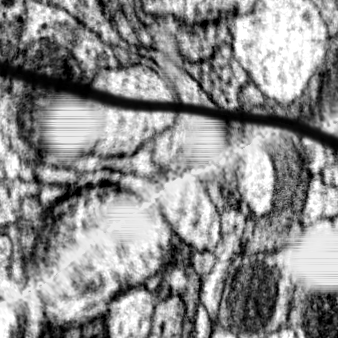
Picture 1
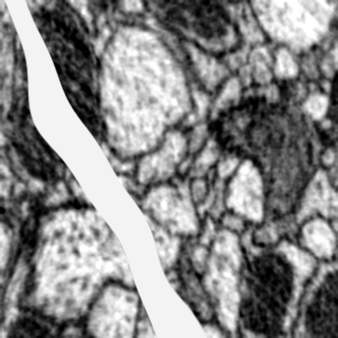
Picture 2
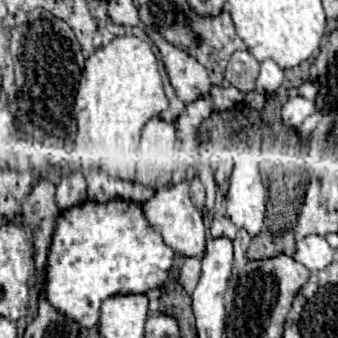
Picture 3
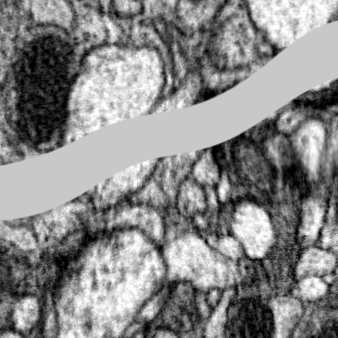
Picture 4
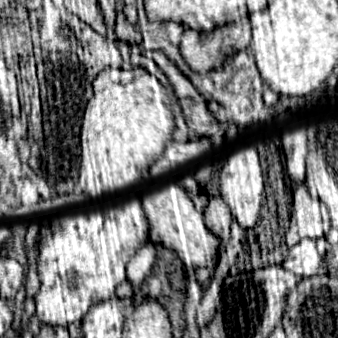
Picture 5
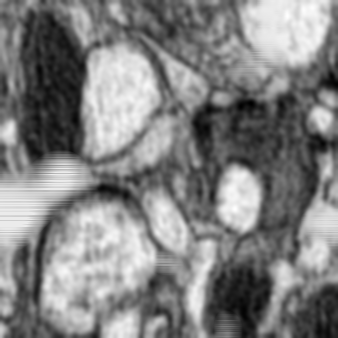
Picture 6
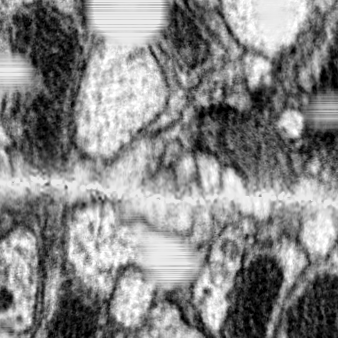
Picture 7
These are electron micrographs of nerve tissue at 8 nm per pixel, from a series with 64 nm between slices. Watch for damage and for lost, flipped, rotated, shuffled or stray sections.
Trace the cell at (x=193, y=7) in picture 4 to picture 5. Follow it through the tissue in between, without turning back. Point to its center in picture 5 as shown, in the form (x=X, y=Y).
(x=204, y=52)

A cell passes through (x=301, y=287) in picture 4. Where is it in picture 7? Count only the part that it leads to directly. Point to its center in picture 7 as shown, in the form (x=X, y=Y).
(x=318, y=229)

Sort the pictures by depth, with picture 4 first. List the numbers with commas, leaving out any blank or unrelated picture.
4, 5, 1, 6, 3, 2, 7

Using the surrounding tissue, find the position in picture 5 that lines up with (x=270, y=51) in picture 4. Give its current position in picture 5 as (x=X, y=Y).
(x=276, y=98)

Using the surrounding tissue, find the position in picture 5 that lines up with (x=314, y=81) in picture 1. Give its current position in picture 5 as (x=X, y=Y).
(x=332, y=72)

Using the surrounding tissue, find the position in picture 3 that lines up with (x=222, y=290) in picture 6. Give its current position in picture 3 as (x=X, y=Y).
(x=239, y=298)

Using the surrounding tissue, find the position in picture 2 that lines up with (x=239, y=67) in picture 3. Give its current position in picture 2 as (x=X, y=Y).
(x=259, y=62)

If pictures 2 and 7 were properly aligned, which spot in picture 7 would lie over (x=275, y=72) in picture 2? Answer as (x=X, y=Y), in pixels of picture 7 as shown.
(x=250, y=83)

